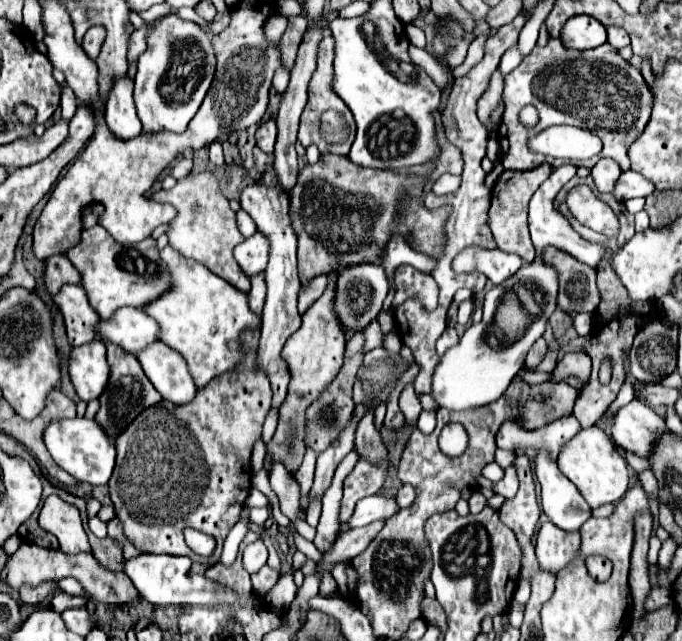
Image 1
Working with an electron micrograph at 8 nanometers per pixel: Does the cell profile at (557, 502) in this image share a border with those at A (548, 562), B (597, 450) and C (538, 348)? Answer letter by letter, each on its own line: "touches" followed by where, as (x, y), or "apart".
A: touches (562, 528)
B: touches (572, 483)
C: apart

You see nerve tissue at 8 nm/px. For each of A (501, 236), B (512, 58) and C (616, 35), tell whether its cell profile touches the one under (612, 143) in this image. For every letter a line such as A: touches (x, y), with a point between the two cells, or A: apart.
A: touches (530, 169)
B: touches (515, 67)
C: touches (611, 45)

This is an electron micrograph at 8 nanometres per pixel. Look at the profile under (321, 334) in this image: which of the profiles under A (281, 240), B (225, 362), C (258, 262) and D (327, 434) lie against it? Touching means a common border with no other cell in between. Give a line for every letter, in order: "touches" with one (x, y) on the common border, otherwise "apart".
A: touches (287, 362)
B: apart
C: apart
D: touches (313, 400)

